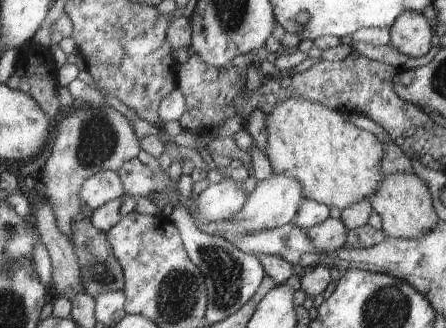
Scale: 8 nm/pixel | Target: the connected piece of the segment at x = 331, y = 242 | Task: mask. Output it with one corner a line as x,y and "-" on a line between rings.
329,217
306,232
313,241
314,247
321,252
342,248
346,244
348,235
348,229
342,220

